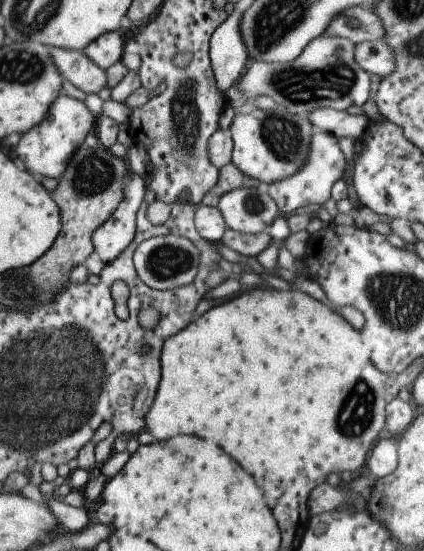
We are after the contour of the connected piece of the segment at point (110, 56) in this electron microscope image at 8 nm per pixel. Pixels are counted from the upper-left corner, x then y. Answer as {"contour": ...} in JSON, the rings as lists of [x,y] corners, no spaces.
{"contour":[[[107,32],[94,39],[84,49],[87,57],[90,57],[101,69],[109,69],[111,65],[115,65],[117,61],[121,62],[123,57],[123,49],[125,42],[121,39],[120,33]]]}

